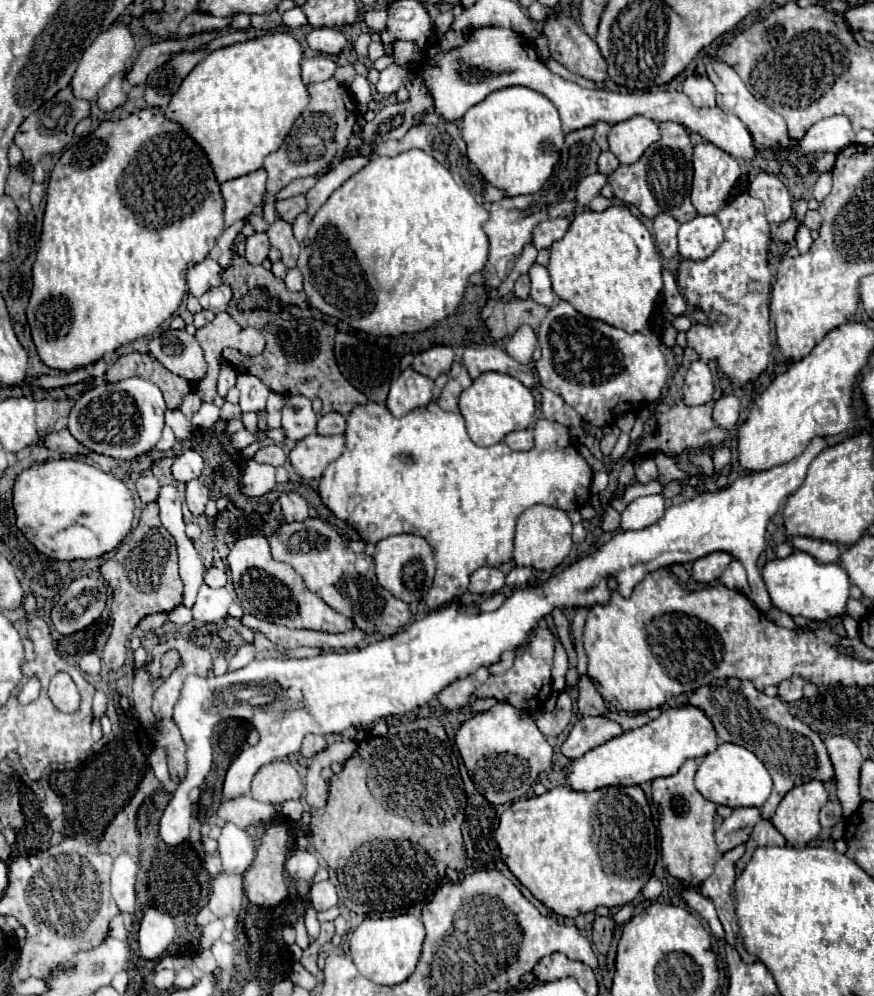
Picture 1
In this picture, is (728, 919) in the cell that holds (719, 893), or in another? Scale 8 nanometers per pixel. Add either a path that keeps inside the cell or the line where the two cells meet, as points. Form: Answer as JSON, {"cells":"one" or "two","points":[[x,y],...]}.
{"cells":"one","points":[[723,906]]}

